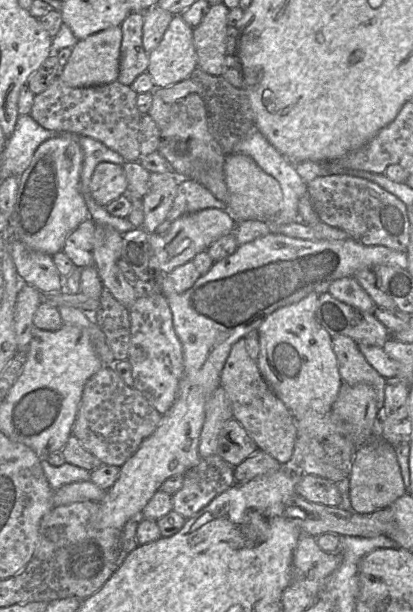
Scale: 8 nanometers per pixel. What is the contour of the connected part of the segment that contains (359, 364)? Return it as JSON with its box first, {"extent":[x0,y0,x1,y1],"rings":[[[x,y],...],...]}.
{"extent":[333,335,387,415],"rings":[[[340,335],[333,337],[333,349],[338,359],[338,367],[343,383],[370,385],[377,393],[380,415],[385,402],[387,379],[372,367],[359,345],[351,337]]]}

